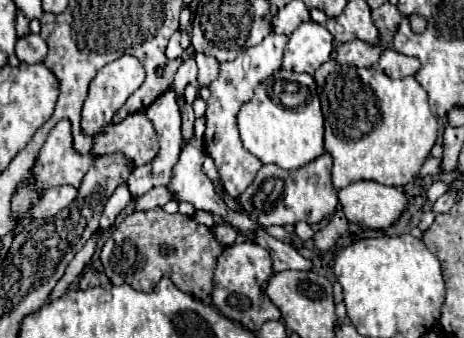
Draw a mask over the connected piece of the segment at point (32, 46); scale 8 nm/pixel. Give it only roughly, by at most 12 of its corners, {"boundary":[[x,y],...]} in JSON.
{"boundary":[[38,34],[16,42],[16,56],[38,64],[48,46]]}

